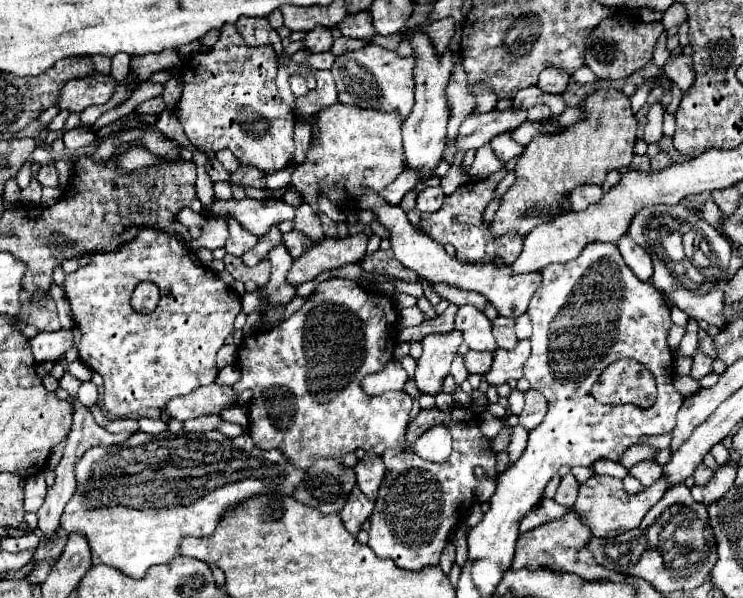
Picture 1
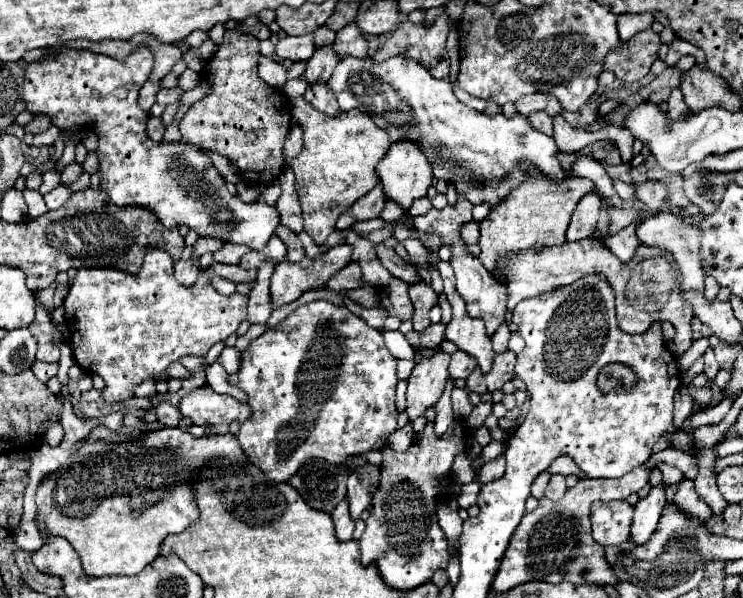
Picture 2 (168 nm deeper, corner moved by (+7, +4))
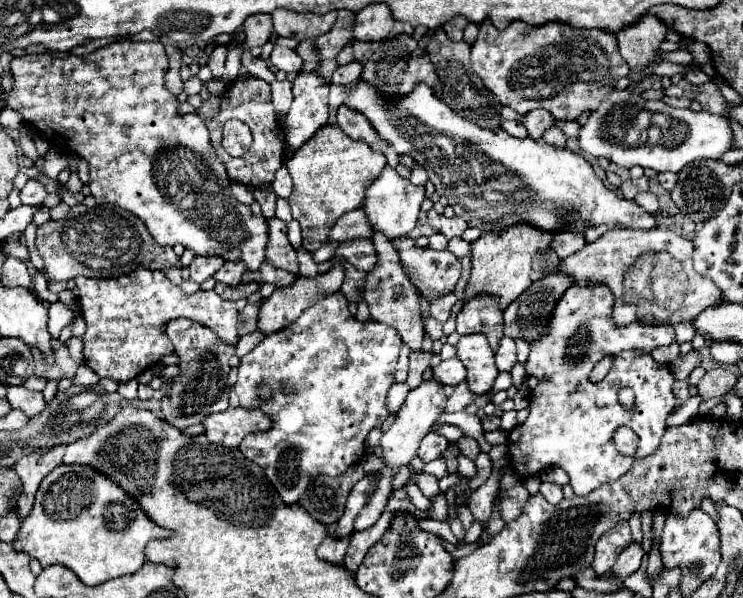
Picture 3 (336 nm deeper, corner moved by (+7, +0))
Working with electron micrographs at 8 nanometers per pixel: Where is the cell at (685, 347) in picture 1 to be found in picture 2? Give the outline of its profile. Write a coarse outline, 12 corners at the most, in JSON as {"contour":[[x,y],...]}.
{"contour":[[593,238],[497,260],[507,310],[603,274],[623,332],[669,320],[675,356],[691,346],[673,254],[639,246],[617,260]]}

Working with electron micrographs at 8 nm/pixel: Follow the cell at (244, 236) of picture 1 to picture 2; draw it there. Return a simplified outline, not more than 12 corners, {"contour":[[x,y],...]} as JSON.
{"contour":[[225,242],[213,254],[217,262],[239,264],[239,258],[251,248]]}

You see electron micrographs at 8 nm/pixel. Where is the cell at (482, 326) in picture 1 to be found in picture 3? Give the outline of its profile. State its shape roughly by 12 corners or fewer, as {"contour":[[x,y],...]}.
{"contour":[[481,334],[461,336],[457,356],[473,394],[489,394],[499,374]]}

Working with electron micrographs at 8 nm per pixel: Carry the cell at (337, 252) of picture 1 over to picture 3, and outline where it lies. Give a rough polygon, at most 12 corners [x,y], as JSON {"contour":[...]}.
{"contour":[[341,264],[297,278],[263,300],[257,330],[285,330],[317,300],[339,292]]}

